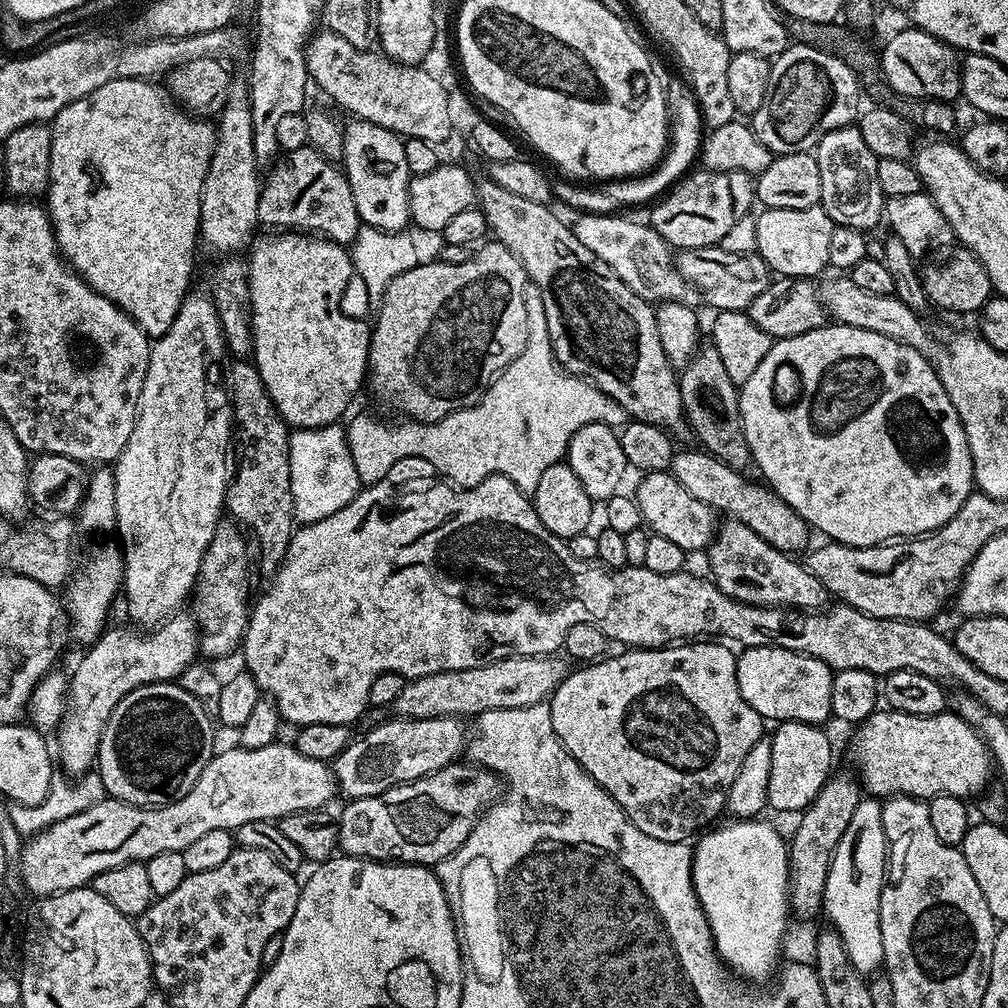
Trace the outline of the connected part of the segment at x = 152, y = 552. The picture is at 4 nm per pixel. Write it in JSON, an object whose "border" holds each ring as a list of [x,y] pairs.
{"border":[[[211,295],[185,296],[174,322],[170,322],[170,330],[151,341],[134,430],[111,469],[116,483],[115,531],[120,532],[124,557],[122,596],[128,599],[128,616],[133,620],[129,621],[144,630],[165,624],[185,607],[184,599],[193,595],[202,558],[226,512],[234,429],[230,393],[222,379],[222,368],[220,372],[224,356],[224,335]]]}

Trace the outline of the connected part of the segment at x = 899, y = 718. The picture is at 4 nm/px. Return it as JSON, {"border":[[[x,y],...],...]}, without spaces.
{"border":[[[877,710],[868,720],[863,720],[855,732],[852,740],[854,772],[862,781],[863,791],[876,798],[931,798],[943,792],[961,798],[979,797],[992,772],[994,776],[994,761],[984,739],[951,710],[936,716]]]}

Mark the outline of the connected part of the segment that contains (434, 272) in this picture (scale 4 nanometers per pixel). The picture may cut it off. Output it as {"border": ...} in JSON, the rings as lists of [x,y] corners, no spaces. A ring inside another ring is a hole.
{"border":[[[499,242],[488,243],[481,243],[477,247],[476,253],[470,258],[466,258],[466,262],[457,264],[421,262],[415,264],[410,270],[406,270],[406,274],[398,274],[398,278],[394,278],[390,282],[390,286],[386,286],[384,296],[378,302],[377,308],[380,309],[376,312],[376,325],[374,323],[371,325],[368,341],[367,375],[370,377],[370,388],[372,384],[377,398],[385,400],[390,407],[397,408],[404,415],[401,417],[407,418],[409,421],[441,420],[452,412],[468,408],[471,404],[477,404],[484,397],[484,391],[504,373],[506,366],[510,366],[510,362],[514,362],[514,358],[518,358],[518,354],[522,354],[522,350],[526,346],[526,286],[530,283],[528,275],[522,262],[509,248]]]}

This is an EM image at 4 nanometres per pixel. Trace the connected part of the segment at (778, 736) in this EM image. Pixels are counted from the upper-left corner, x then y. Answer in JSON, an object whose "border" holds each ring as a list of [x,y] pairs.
{"border":[[[782,720],[775,725],[776,733],[770,736],[770,786],[768,787],[768,808],[776,812],[799,814],[814,802],[814,798],[824,789],[824,783],[834,771],[832,765],[832,740],[819,724],[807,724],[797,720]]]}

